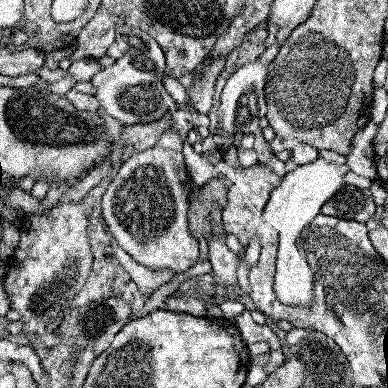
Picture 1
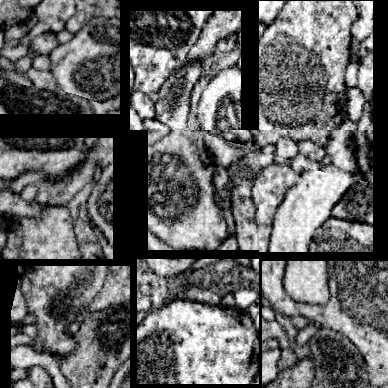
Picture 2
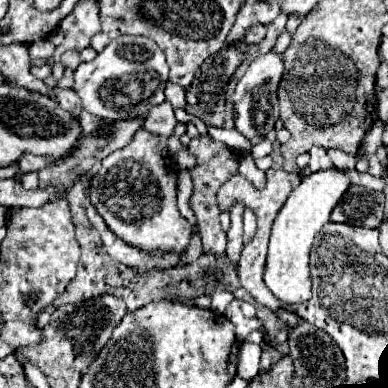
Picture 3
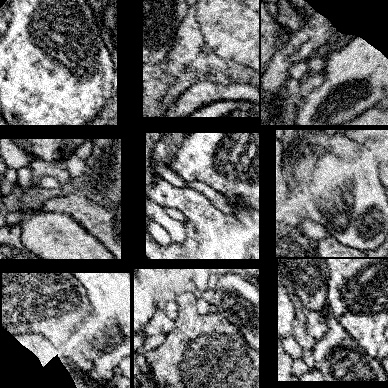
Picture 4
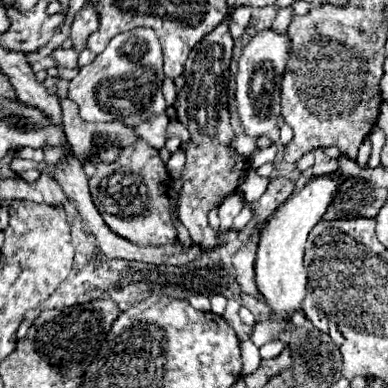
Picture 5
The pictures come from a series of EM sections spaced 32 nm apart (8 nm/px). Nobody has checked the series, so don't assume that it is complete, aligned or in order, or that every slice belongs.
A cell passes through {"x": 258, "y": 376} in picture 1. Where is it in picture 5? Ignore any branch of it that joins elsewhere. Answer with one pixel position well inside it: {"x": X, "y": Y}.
{"x": 251, "y": 357}

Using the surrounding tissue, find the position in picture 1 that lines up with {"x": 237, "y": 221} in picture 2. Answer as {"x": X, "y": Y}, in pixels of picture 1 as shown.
{"x": 209, "y": 242}

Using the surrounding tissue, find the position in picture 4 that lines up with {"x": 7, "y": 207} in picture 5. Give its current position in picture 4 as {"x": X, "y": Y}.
{"x": 288, "y": 30}

